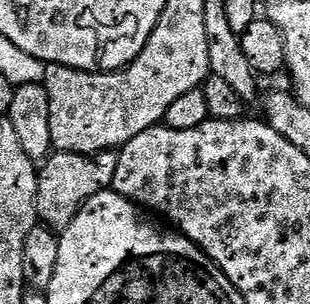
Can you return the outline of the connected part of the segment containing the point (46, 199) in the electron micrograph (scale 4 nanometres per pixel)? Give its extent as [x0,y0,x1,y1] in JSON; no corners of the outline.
[35,151,118,230]

